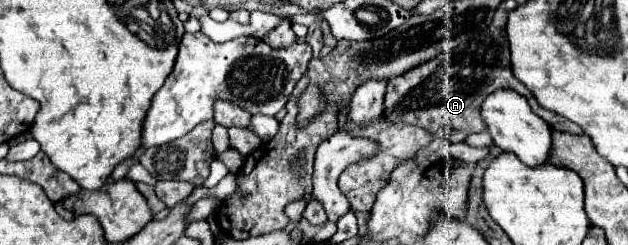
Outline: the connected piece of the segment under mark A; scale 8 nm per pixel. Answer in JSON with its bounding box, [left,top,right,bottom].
[384,27,582,169]

